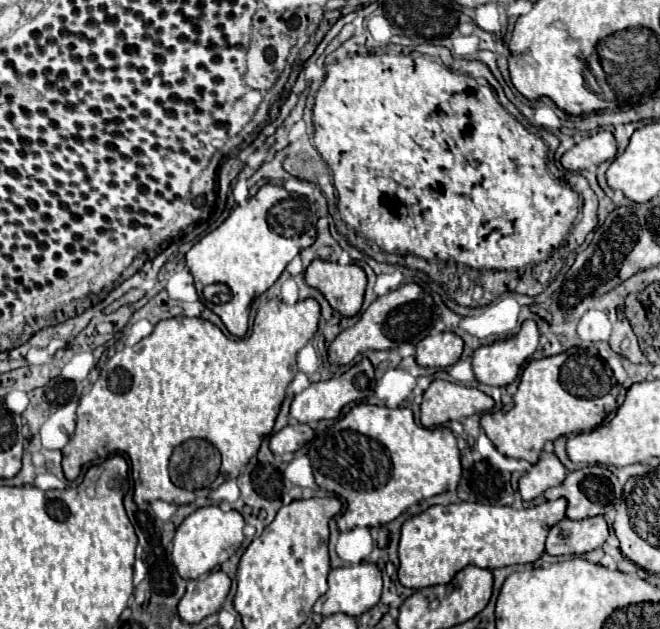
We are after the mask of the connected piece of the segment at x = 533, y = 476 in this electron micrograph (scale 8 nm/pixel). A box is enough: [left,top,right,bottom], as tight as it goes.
[518,452,566,500]

